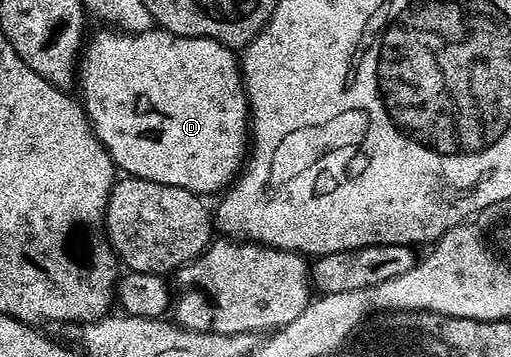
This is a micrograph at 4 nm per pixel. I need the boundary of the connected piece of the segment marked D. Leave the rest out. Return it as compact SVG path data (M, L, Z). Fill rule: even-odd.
M101 28L97 35L88 39L83 53L79 58L79 86L81 82L81 94L79 101L93 125L93 131L97 139L103 144L103 148L111 156L114 167L118 171L135 178L155 180L159 184L171 184L179 188L187 188L192 194L202 196L216 195L224 191L237 181L243 163L247 158L247 139L251 134L251 119L249 116L249 100L245 97L245 80L241 77L241 63L238 55L230 47L214 38L179 38L176 34L154 28L144 30L141 34L122 36L116 29Z

